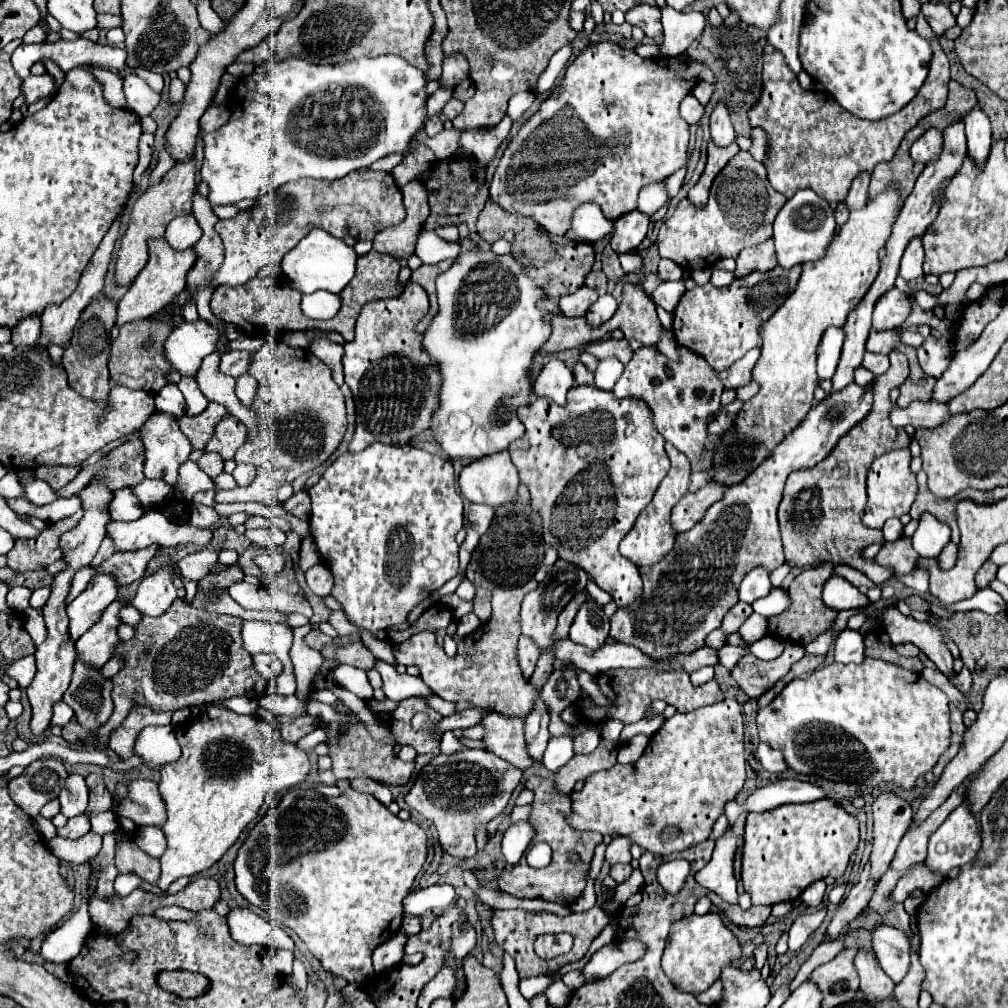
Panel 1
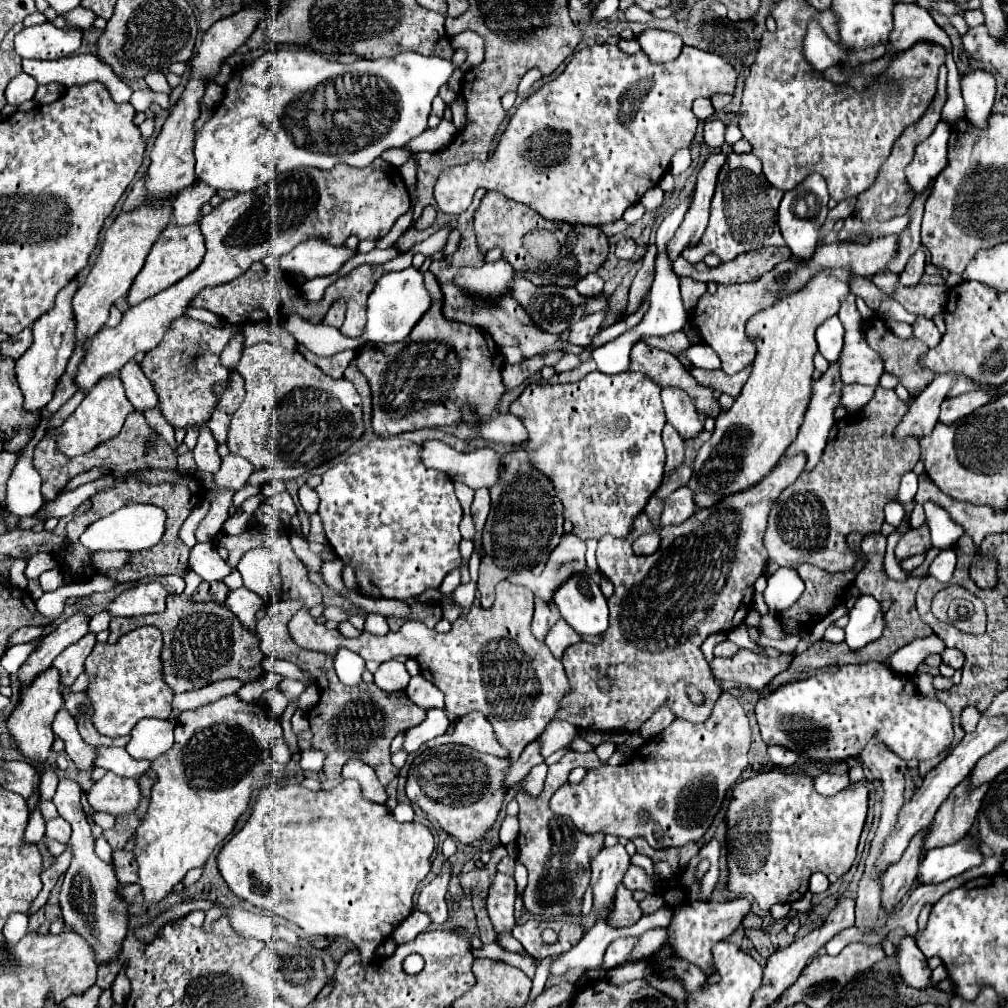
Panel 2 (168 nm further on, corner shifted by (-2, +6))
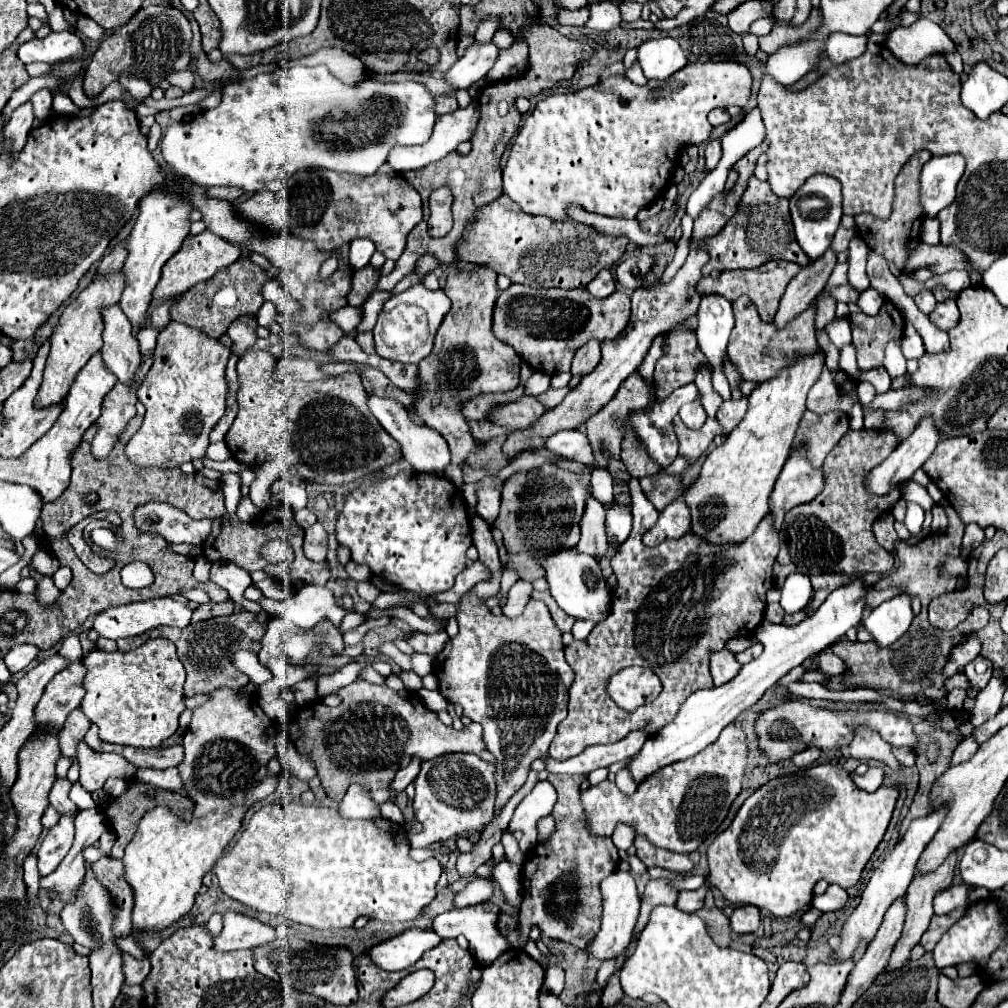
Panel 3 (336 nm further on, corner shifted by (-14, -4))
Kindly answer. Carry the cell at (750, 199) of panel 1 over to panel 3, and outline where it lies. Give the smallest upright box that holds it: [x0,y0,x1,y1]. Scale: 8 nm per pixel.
[701,177,811,277]

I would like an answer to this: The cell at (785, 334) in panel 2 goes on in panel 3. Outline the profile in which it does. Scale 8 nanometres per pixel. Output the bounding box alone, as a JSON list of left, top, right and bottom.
[683,351,825,545]

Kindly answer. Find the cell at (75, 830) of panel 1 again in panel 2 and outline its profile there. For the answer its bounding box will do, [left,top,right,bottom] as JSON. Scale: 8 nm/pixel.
[45,817,71,843]

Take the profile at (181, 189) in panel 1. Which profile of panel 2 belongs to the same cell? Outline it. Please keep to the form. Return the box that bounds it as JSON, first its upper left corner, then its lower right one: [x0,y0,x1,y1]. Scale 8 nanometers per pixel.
[73,197,175,345]

